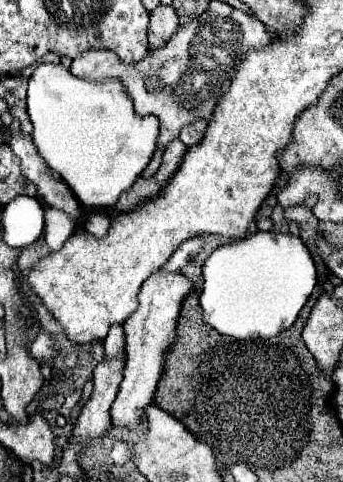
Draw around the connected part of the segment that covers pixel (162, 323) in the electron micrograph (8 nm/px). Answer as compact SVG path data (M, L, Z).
M164 268L152 272L152 276L142 284L138 294L138 310L124 322L126 332L126 368L120 392L112 404L110 416L114 426L136 428L142 410L152 402L156 384L160 380L164 354L176 340L176 320L186 294L196 286L196 280L184 276L182 272L168 272Z

